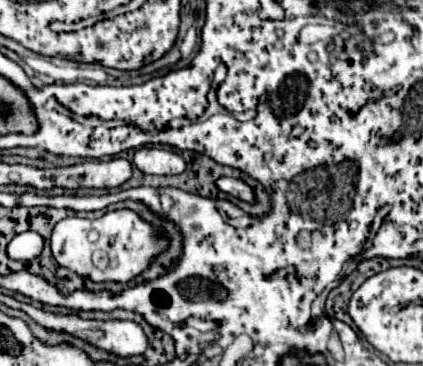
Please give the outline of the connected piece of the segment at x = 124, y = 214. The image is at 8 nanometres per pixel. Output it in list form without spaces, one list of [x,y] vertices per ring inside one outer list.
[[[118,209],[108,211],[100,219],[82,219],[82,217],[66,217],[56,223],[50,237],[50,247],[54,259],[60,259],[60,265],[90,279],[90,281],[118,281],[126,283],[134,279],[138,273],[142,273],[154,255],[158,255],[162,249],[166,249],[166,239],[160,237],[144,219],[140,219],[130,209]]]

